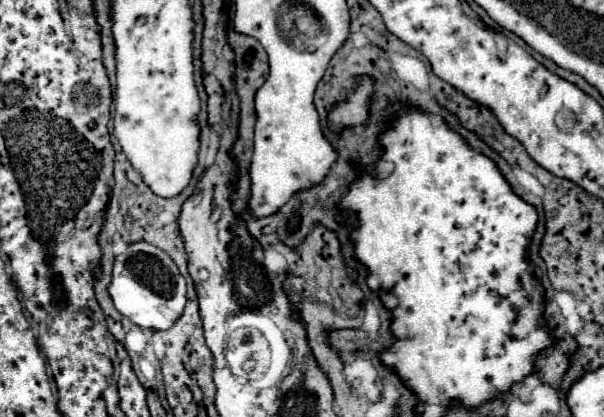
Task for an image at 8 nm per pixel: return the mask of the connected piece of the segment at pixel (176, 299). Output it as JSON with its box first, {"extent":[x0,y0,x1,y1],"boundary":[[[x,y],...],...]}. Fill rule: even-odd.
{"extent":[108,241,186,329],"boundary":[[[146,241],[128,243],[126,253],[114,259],[108,293],[124,317],[146,329],[170,329],[186,305],[186,281],[176,263],[162,249]]]}

